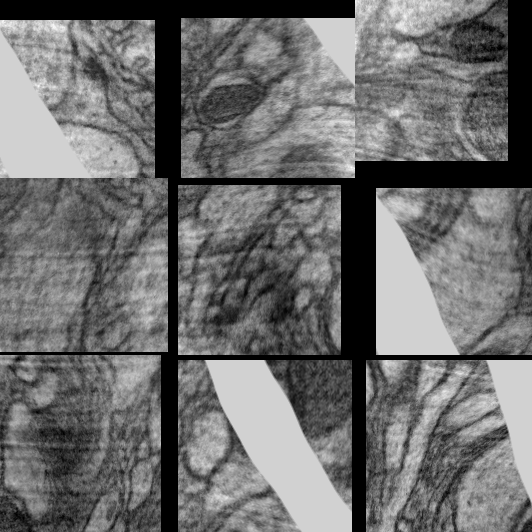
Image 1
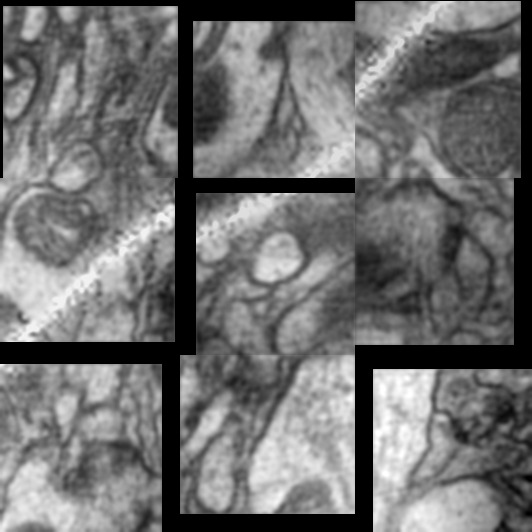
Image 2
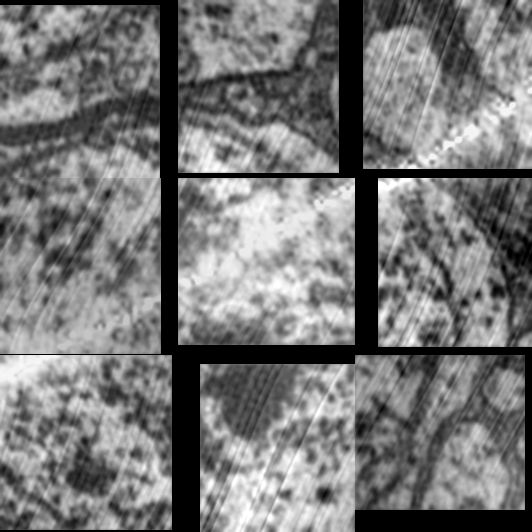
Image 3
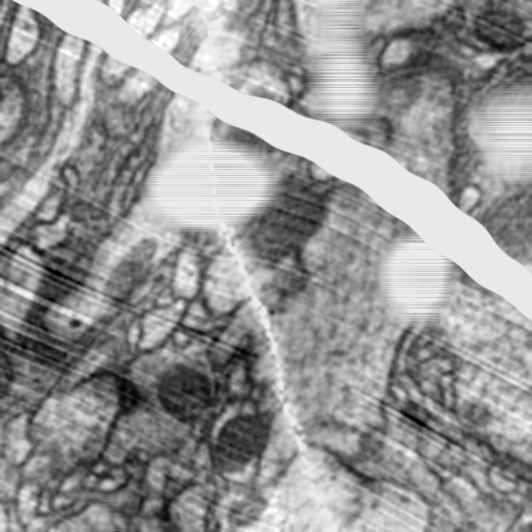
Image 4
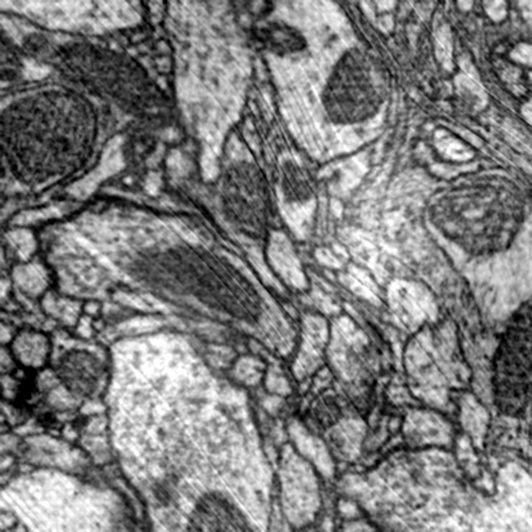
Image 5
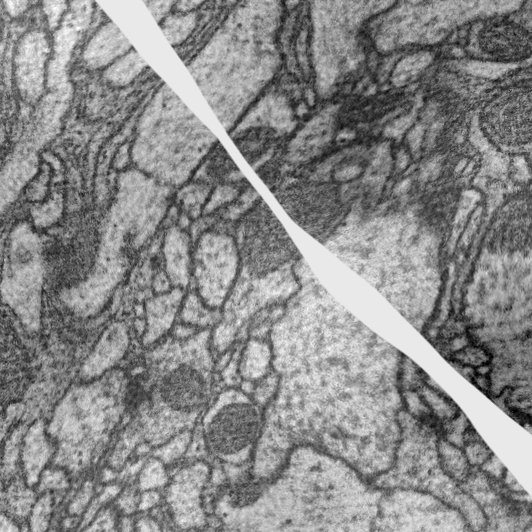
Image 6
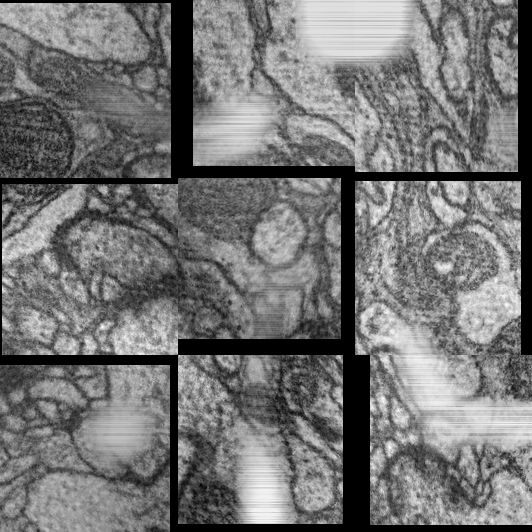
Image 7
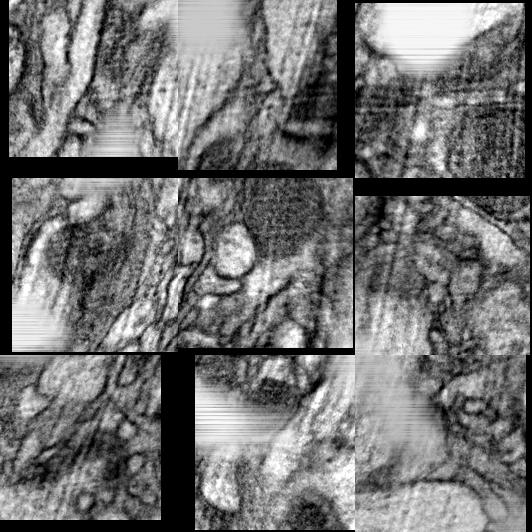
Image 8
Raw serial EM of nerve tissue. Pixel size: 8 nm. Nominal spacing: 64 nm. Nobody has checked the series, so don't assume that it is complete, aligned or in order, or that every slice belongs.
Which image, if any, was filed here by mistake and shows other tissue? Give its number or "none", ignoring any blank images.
3

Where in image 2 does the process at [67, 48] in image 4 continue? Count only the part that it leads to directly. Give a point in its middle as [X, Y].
[63, 102]

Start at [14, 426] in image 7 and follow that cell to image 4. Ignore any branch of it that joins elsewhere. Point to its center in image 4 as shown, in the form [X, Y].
[455, 455]

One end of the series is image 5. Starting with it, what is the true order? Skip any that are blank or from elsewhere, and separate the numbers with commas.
5, 2, 7, 8, 1, 6, 4

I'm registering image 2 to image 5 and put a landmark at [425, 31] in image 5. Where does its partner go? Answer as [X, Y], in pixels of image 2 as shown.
[121, 41]

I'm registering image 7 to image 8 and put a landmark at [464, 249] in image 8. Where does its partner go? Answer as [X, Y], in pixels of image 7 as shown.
[72, 232]

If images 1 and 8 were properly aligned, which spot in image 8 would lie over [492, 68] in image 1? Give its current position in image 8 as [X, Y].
[482, 99]

